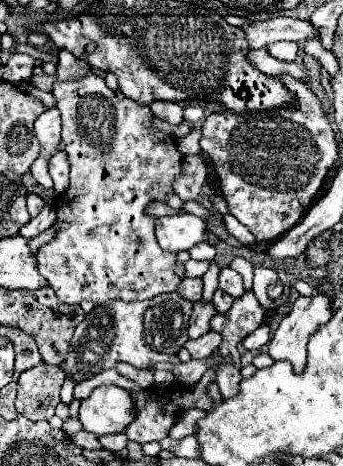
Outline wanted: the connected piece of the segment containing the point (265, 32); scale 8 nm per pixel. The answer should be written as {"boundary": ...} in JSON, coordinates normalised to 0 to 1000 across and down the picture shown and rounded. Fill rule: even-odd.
{"boundary":[[[834,34],[706,56],[706,69],[717,73],[717,90],[723,90],[729,107],[770,103],[770,99],[781,99],[793,90],[816,90],[816,86],[886,90],[904,82],[933,82],[927,60],[910,56],[910,47],[834,39]]]}

